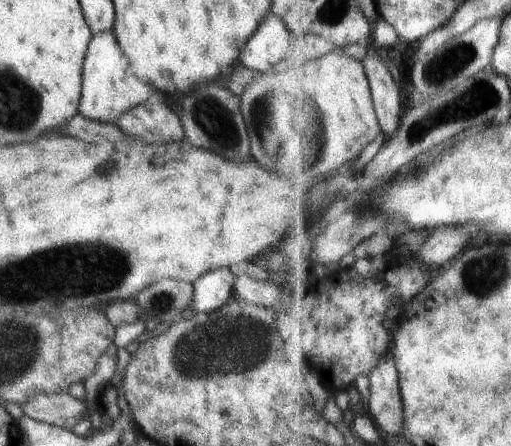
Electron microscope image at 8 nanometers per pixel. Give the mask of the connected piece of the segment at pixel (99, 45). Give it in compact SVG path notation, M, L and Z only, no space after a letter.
M112 30L94 34L83 60L81 101L77 113L99 123L114 124L126 111L150 101L157 94L150 83L133 75Z

